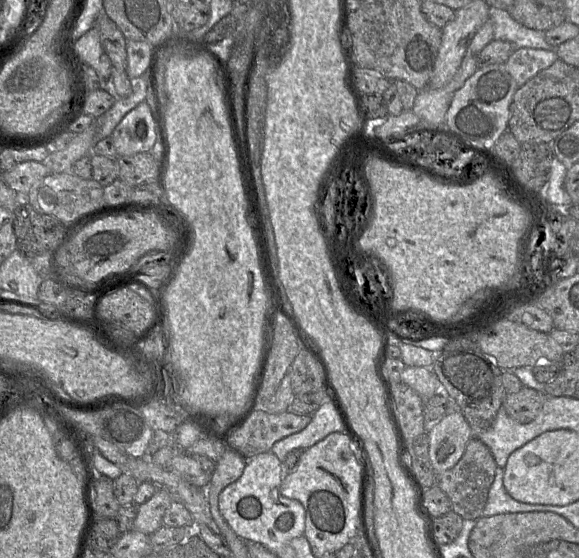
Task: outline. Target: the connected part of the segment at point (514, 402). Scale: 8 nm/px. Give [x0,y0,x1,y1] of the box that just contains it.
[503,386,547,424]

